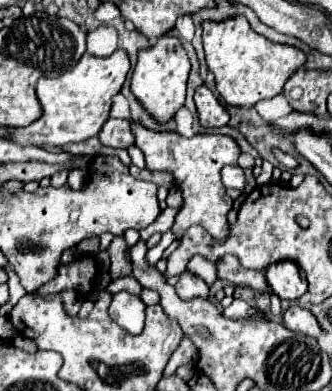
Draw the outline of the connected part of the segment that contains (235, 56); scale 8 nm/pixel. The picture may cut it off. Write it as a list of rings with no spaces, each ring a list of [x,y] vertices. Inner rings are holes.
[[[244,16],[228,18],[222,22],[204,20],[202,40],[208,70],[216,78],[216,90],[228,106],[254,106],[264,98],[274,98],[282,92],[286,80],[306,62],[306,54],[288,44],[278,44],[254,32]]]

